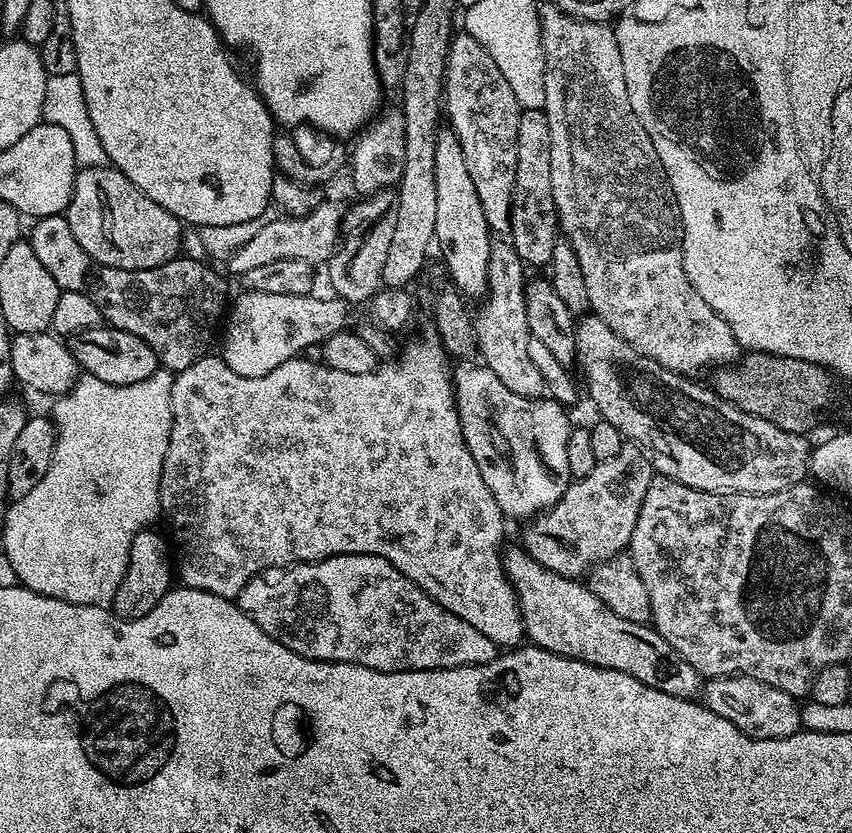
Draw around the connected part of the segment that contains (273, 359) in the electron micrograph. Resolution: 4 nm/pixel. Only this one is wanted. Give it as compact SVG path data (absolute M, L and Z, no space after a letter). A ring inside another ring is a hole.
M241 291L239 295L237 300L235 297L231 301L222 324L222 358L226 366L230 366L234 374L242 374L242 378L258 378L262 374L270 374L274 366L297 359L301 354L307 353L304 351L311 344L323 345L326 338L349 327L350 305L346 300L323 300L317 294L295 296Z

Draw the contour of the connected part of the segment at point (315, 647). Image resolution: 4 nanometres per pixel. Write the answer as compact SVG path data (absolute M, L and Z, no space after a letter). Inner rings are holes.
M346 554L345 556L328 556L324 560L312 560L308 564L293 564L283 571L278 568L269 568L268 571L252 578L250 582L246 582L246 586L242 588L235 601L236 605L250 619L258 622L258 626L262 626L262 630L266 630L266 634L270 634L270 638L282 642L282 646L311 660L333 660L336 664L357 664L379 672L413 672L414 670L438 670L439 668L461 668L462 666L485 664L498 655L498 646L494 642L490 642L490 638L486 638L486 634L474 630L474 626L470 626L470 622L462 622L462 618L458 618L458 614L450 614L450 610L446 610L434 598L427 596L418 585L410 582L410 578L406 578L406 574L402 574L390 562L386 562L386 558L377 556Z

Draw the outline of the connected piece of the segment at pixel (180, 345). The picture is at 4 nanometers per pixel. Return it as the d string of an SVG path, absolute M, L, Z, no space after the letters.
M61 214L59 216L41 216L35 221L36 224L32 228L32 236L30 235L30 243L34 254L38 254L38 259L41 260L42 266L46 266L46 270L50 273L50 278L54 278L54 282L58 282L58 286L65 292L81 292L86 294L93 302L98 306L101 317L111 327L117 328L118 330L126 330L130 334L134 334L138 338L142 338L142 342L146 342L146 346L150 346L150 350L154 350L157 361L163 367L167 368L169 372L175 374L186 370L190 366L194 366L194 362L200 359L201 356L205 355L209 351L208 343L212 340L212 335L217 335L218 325L221 323L222 317L226 312L226 305L229 303L230 295L228 296L228 288L224 285L224 280L215 272L213 265L208 262L201 262L193 260L191 258L177 258L166 262L162 266L157 268L151 268L150 270L122 270L121 268L107 268L105 264L97 264L91 260L86 254L86 250L82 250L82 246L78 244L78 238L74 238L74 230L70 230L70 222L68 221L67 215Z

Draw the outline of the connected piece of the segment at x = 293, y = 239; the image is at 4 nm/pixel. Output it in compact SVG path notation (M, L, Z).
M325 202L305 216L277 215L274 220L265 220L261 228L252 232L253 236L244 245L237 247L226 261L226 267L233 277L240 277L253 266L263 266L265 262L278 262L281 258L302 258L302 262L313 266L323 265L336 251L342 239L342 225L345 209Z

